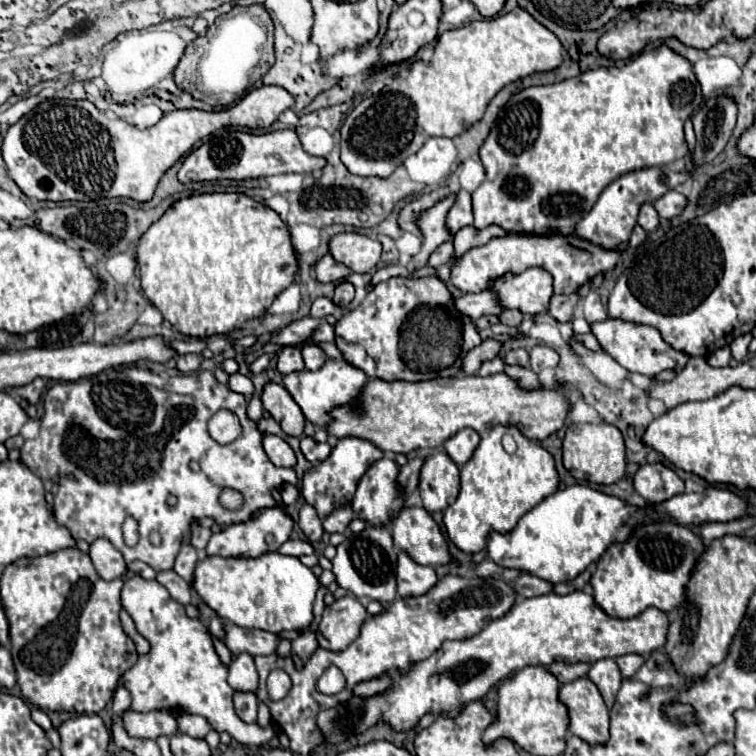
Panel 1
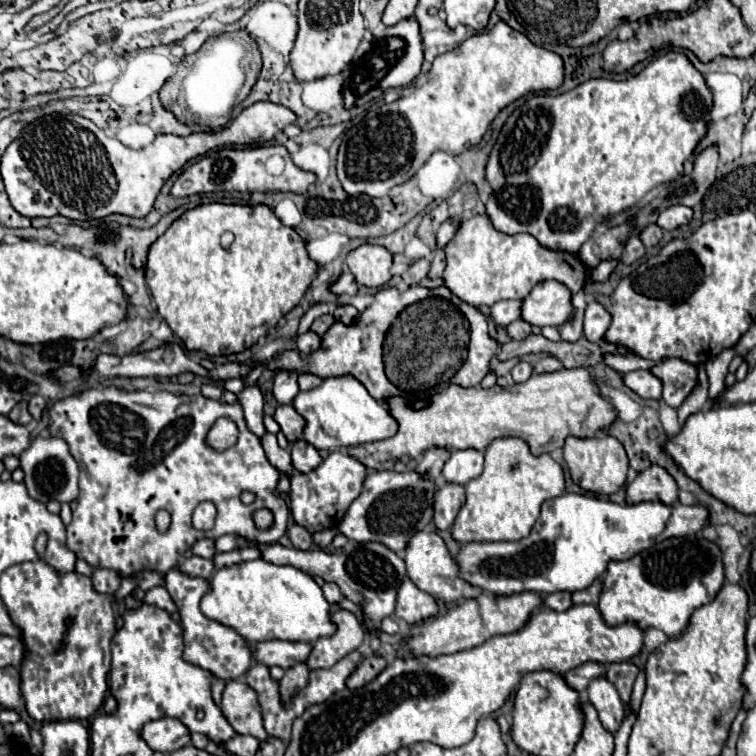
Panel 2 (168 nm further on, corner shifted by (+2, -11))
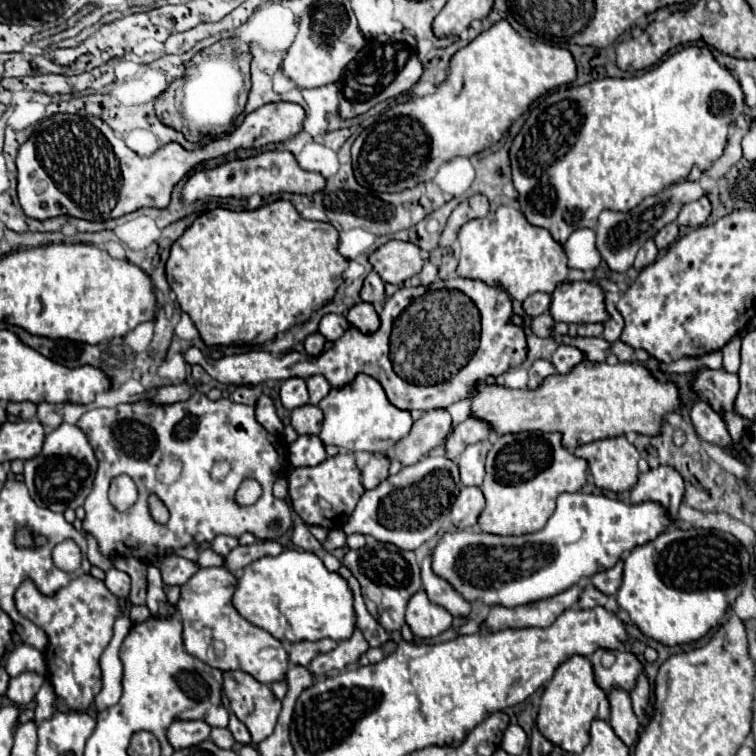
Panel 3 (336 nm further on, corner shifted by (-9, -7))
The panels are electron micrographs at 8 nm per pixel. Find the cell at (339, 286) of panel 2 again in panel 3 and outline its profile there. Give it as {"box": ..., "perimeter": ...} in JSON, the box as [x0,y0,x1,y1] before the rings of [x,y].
{"box":[360,272,384,302],"perimeter":[[[370,272],[362,284],[360,296],[364,302],[382,302],[384,298],[384,282],[376,272]]]}

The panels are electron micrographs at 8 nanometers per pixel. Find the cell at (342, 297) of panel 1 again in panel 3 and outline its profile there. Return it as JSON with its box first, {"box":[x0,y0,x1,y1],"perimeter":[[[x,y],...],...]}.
{"box":[348,302,380,334],"perimeter":[[[360,302],[360,304],[352,306],[350,312],[348,312],[348,322],[364,334],[372,334],[380,326],[380,320],[378,320],[378,314],[376,314],[374,306],[368,304],[368,302]]]}

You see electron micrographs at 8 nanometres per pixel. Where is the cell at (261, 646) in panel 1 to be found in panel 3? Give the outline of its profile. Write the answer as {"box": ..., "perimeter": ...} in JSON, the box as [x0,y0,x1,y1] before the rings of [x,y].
{"box":[288,638,336,666],"perimeter":[[[330,638],[316,640],[316,642],[308,642],[308,640],[304,640],[304,642],[296,642],[296,644],[292,644],[288,656],[290,656],[290,662],[292,662],[292,664],[308,666],[316,654],[320,654],[320,652],[328,652],[328,650],[332,650],[332,648],[336,648],[336,642],[330,640]]]}

